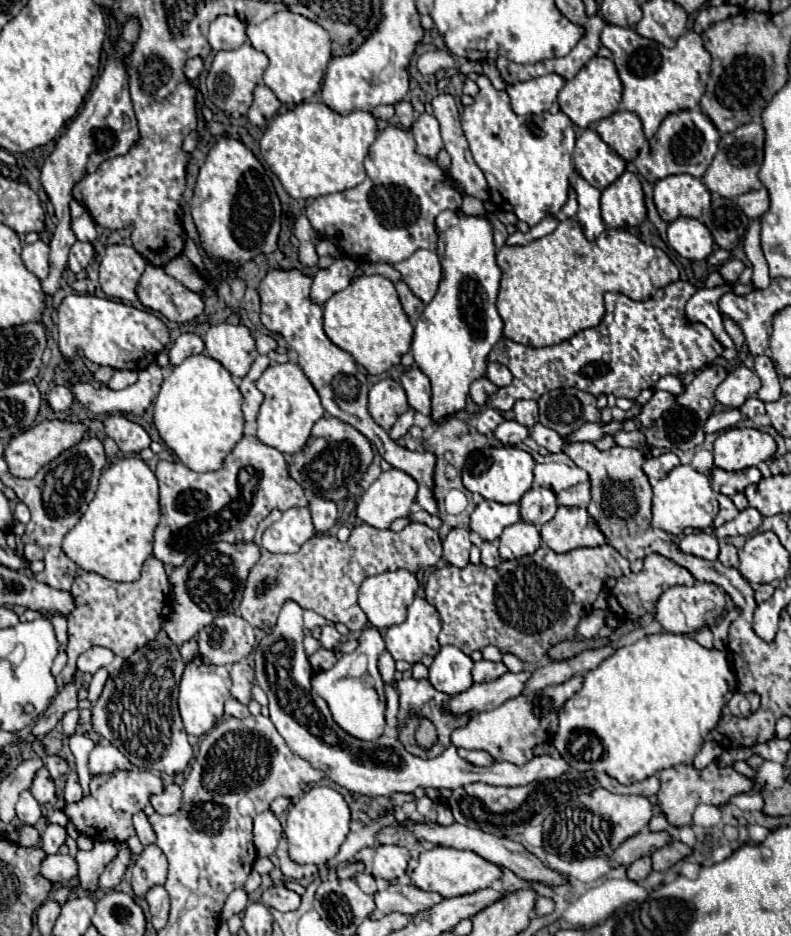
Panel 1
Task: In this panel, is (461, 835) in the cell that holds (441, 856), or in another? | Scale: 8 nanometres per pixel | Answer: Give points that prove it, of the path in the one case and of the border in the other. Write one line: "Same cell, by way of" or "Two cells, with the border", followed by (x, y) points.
Two cells, with the border (430, 846), (440, 845), (460, 850), (471, 850), (502, 869)

